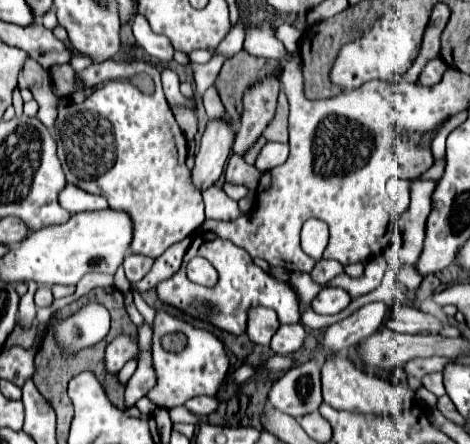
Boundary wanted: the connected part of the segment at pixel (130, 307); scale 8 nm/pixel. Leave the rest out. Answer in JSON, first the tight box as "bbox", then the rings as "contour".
{"bbox":[124,293,144,325],"contour":[[[126,293],[126,295],[124,295],[124,305],[126,305],[126,311],[128,311],[130,319],[132,319],[136,325],[140,325],[140,323],[144,321],[144,317],[138,313],[138,309],[136,309],[136,305],[134,305],[134,301],[132,301],[132,293]]]}

